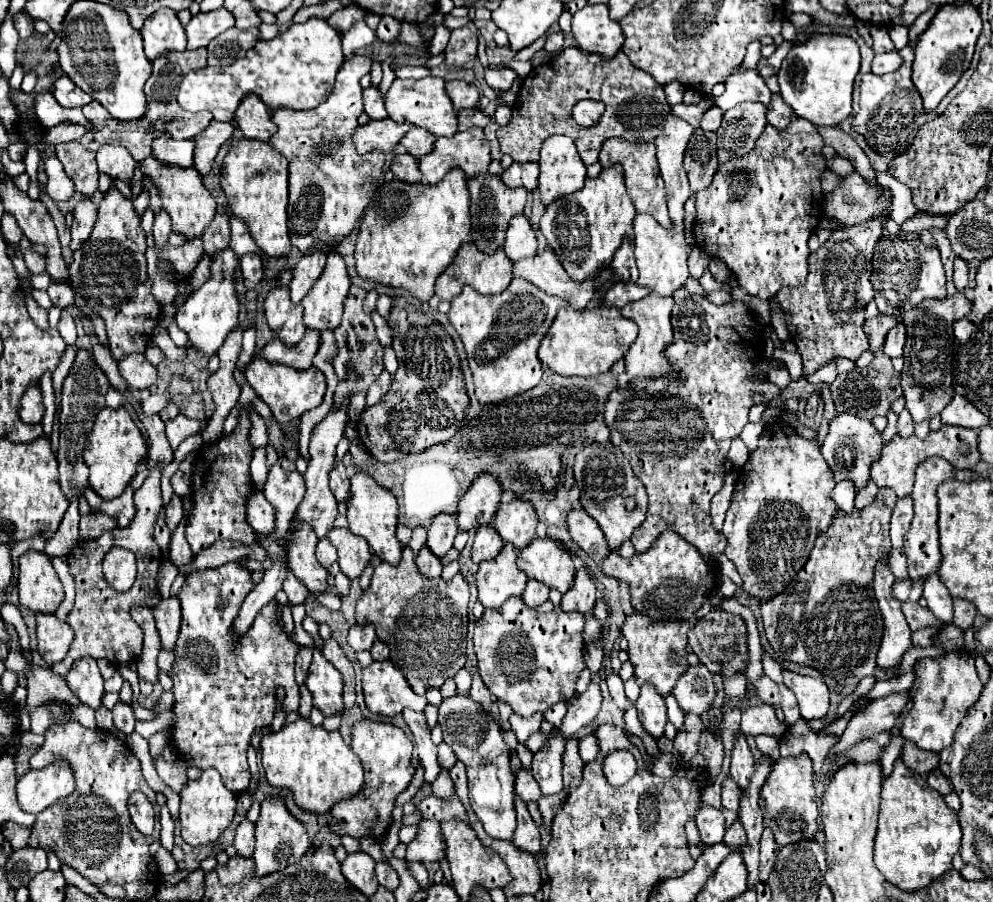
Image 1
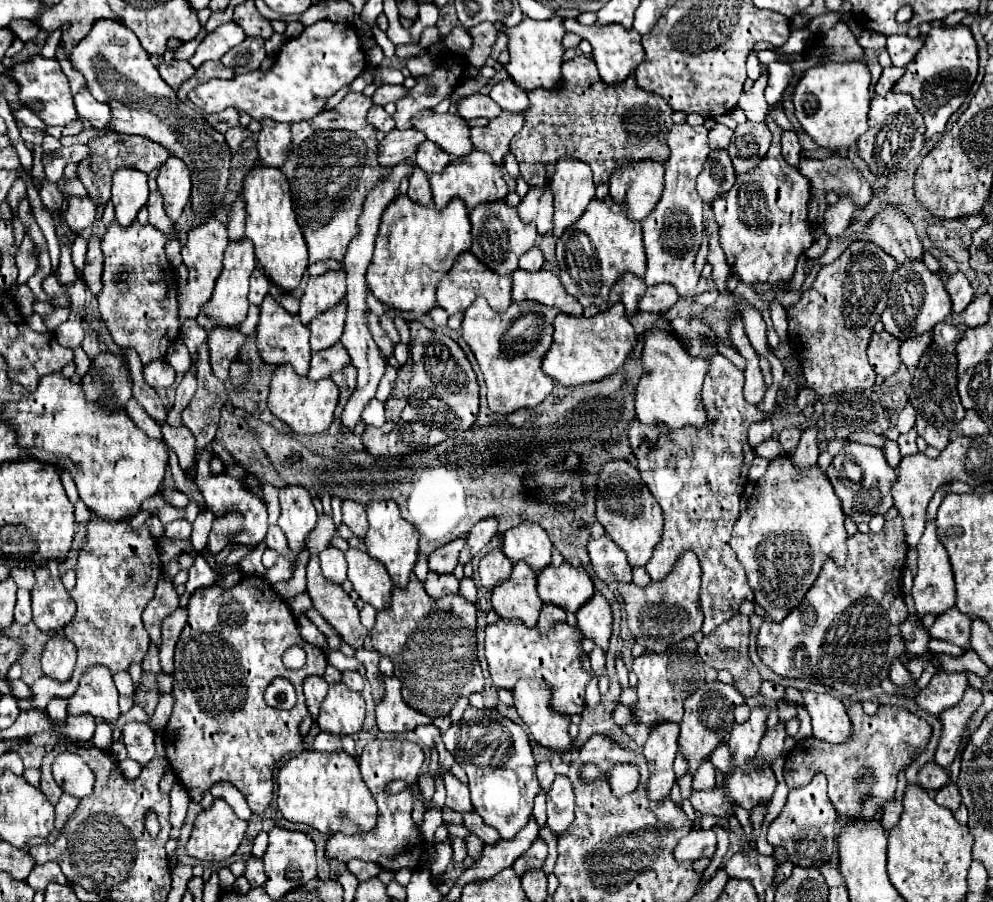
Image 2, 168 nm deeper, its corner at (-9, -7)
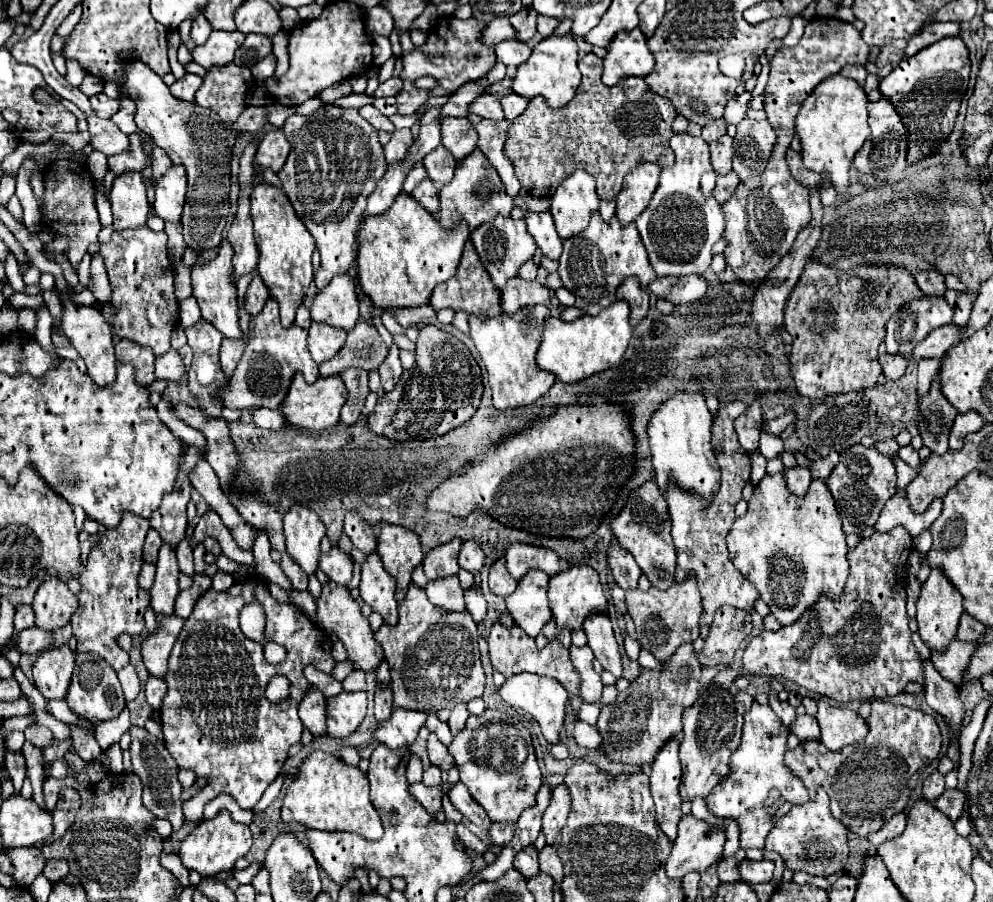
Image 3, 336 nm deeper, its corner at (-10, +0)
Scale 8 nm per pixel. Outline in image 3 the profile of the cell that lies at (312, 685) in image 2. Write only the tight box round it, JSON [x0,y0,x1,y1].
[300,689,326,737]

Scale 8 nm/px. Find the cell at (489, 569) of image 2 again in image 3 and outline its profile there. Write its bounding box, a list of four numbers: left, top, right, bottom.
[488,559,516,597]

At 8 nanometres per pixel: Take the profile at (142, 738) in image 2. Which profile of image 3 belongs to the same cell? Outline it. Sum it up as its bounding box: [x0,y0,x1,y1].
[130,727,184,831]

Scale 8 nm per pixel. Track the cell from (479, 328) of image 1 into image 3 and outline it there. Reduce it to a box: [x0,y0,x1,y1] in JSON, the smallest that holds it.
[470,305,556,411]

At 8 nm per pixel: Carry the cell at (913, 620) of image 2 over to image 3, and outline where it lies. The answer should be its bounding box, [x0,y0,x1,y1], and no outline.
[924,661,966,737]

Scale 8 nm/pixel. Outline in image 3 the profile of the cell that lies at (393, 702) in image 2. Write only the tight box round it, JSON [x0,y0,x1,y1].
[374,709,426,749]

